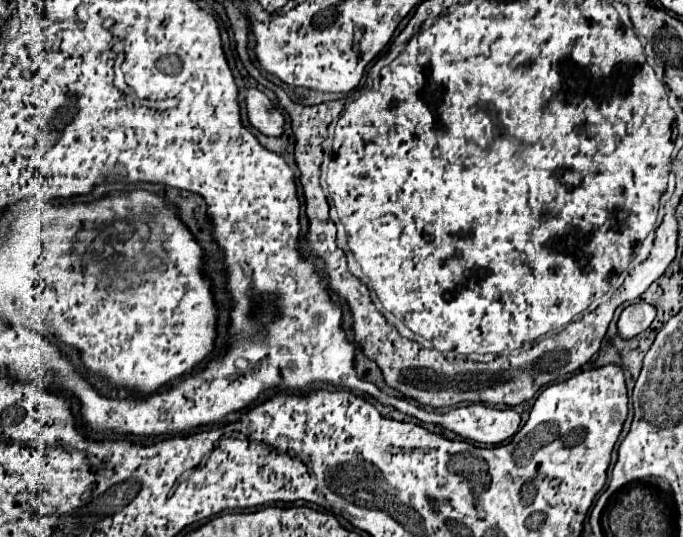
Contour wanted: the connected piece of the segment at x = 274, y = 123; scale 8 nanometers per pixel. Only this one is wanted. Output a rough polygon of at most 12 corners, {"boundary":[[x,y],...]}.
{"boundary":[[258,89],[246,97],[252,127],[270,137],[284,133],[284,115]]}

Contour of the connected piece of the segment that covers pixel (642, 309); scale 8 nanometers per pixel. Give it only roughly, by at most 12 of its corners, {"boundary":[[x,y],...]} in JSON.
{"boundary":[[632,303],[618,319],[624,339],[644,333],[656,317],[654,305]]}

